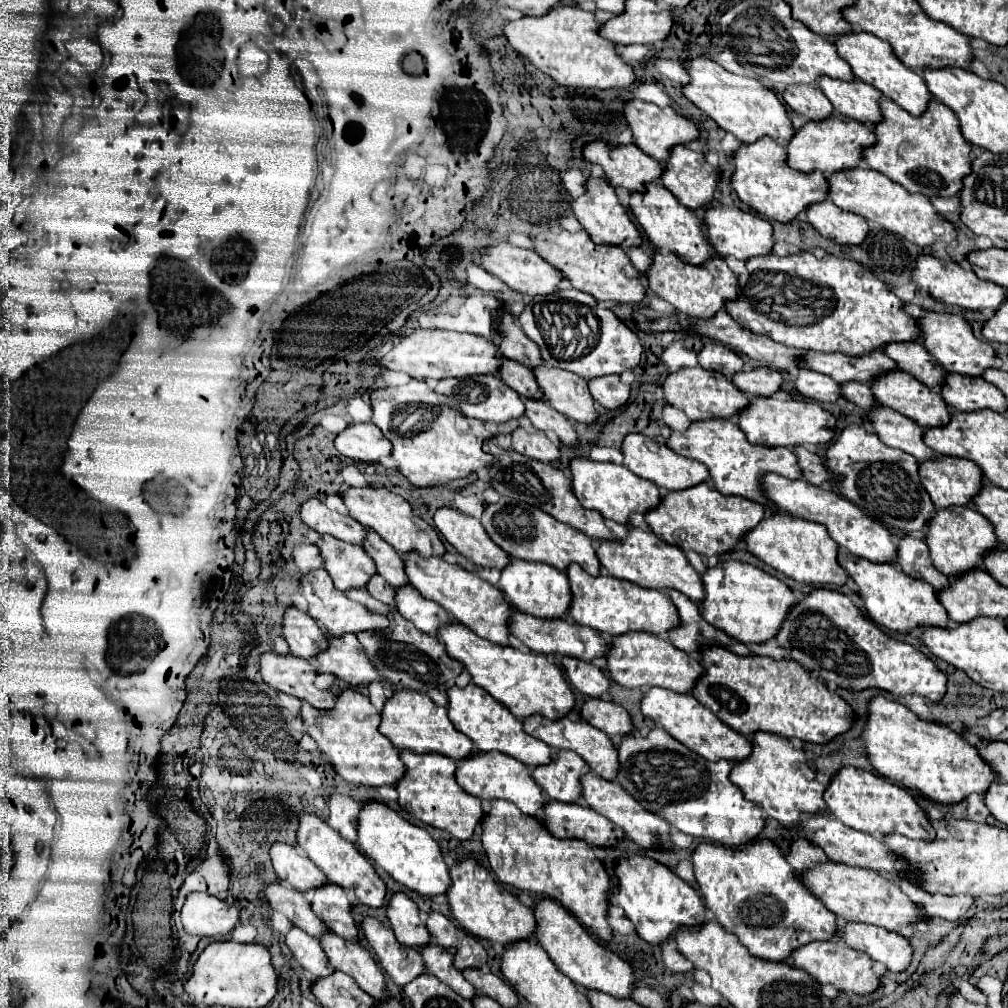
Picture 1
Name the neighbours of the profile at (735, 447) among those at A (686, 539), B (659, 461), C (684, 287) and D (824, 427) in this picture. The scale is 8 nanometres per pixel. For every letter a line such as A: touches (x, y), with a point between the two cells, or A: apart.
A: touches (734, 494)
B: touches (690, 458)
C: apart
D: touches (757, 444)

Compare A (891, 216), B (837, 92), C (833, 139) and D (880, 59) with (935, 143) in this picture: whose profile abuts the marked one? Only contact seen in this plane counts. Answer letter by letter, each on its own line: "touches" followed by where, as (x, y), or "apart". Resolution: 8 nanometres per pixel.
A: touches (894, 181)
B: touches (880, 111)
C: touches (870, 145)
D: touches (904, 108)

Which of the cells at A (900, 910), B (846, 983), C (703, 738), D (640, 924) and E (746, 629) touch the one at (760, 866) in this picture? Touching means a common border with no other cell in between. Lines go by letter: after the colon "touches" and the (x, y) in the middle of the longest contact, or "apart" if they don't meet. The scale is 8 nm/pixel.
A: touches (814, 895)
B: touches (809, 942)
C: apart
D: touches (701, 897)
E: apart

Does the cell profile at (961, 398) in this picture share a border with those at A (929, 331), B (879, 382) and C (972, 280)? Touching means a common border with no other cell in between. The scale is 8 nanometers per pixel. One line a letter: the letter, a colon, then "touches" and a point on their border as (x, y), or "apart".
A: touches (964, 374)
B: touches (943, 400)
C: apart

